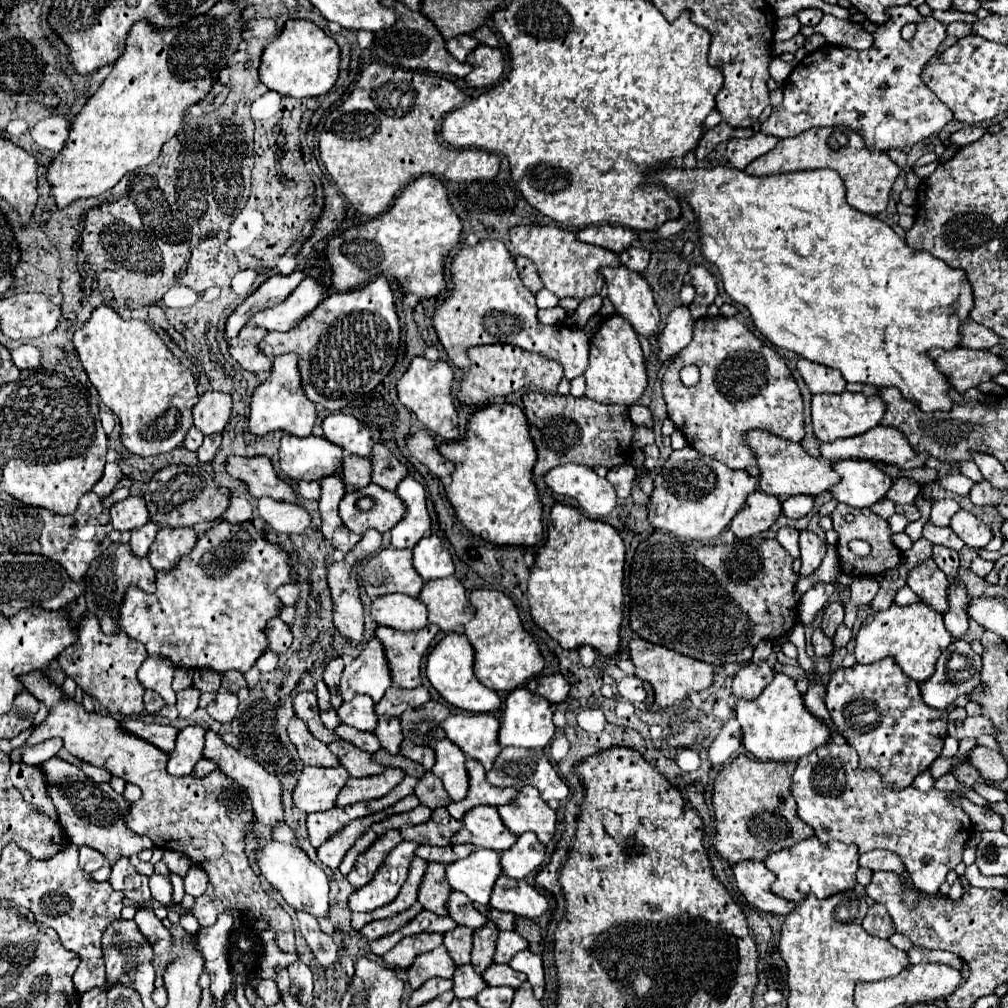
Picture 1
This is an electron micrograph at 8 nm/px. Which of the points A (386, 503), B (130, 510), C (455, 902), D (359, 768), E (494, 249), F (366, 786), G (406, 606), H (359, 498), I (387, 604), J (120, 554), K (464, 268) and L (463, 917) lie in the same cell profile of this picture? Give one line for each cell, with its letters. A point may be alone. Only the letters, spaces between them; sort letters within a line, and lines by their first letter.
A H
B
C L
D
E K
F
G I
J

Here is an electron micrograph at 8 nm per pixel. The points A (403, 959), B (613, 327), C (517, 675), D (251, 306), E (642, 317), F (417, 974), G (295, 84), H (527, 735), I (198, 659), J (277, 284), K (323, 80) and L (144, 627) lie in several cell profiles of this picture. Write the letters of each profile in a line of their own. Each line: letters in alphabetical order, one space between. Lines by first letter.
A
B
C
D J
E
F
G K
H
I L

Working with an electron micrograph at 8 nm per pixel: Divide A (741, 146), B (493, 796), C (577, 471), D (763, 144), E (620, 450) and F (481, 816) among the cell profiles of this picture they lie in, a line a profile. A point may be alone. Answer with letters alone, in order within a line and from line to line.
A D
B
C
E
F

